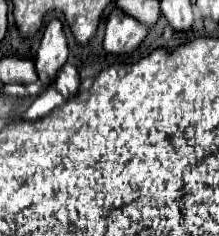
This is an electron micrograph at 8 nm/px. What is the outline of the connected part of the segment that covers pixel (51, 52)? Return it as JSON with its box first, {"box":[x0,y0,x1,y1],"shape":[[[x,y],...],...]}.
{"box":[36,19,68,85],"shape":[[[52,19],[44,29],[44,37],[36,55],[36,71],[40,81],[44,85],[50,85],[56,79],[60,67],[66,63],[66,59],[68,45],[62,31],[62,23],[58,19]]]}

